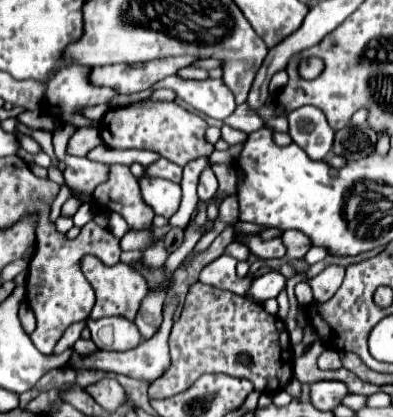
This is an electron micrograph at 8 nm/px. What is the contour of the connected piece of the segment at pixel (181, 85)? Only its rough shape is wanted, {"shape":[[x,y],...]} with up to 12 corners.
{"shape":[[171,75],[151,87],[171,89],[213,119],[235,111],[223,79]]}

